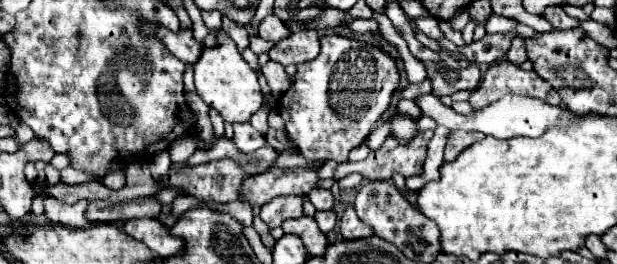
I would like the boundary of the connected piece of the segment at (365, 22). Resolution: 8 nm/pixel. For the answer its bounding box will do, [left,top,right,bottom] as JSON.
[347,19,380,34]

